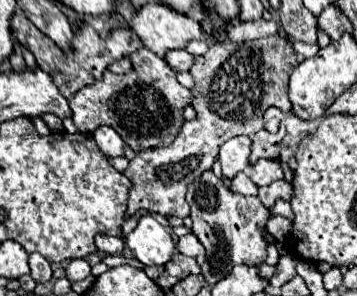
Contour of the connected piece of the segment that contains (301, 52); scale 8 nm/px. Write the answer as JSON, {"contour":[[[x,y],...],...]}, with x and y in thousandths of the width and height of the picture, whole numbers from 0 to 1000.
{"contour":[[[829,142],[829,159],[824,162],[838,213],[882,186],[894,166],[896,159],[888,149],[866,152],[849,142]]]}

